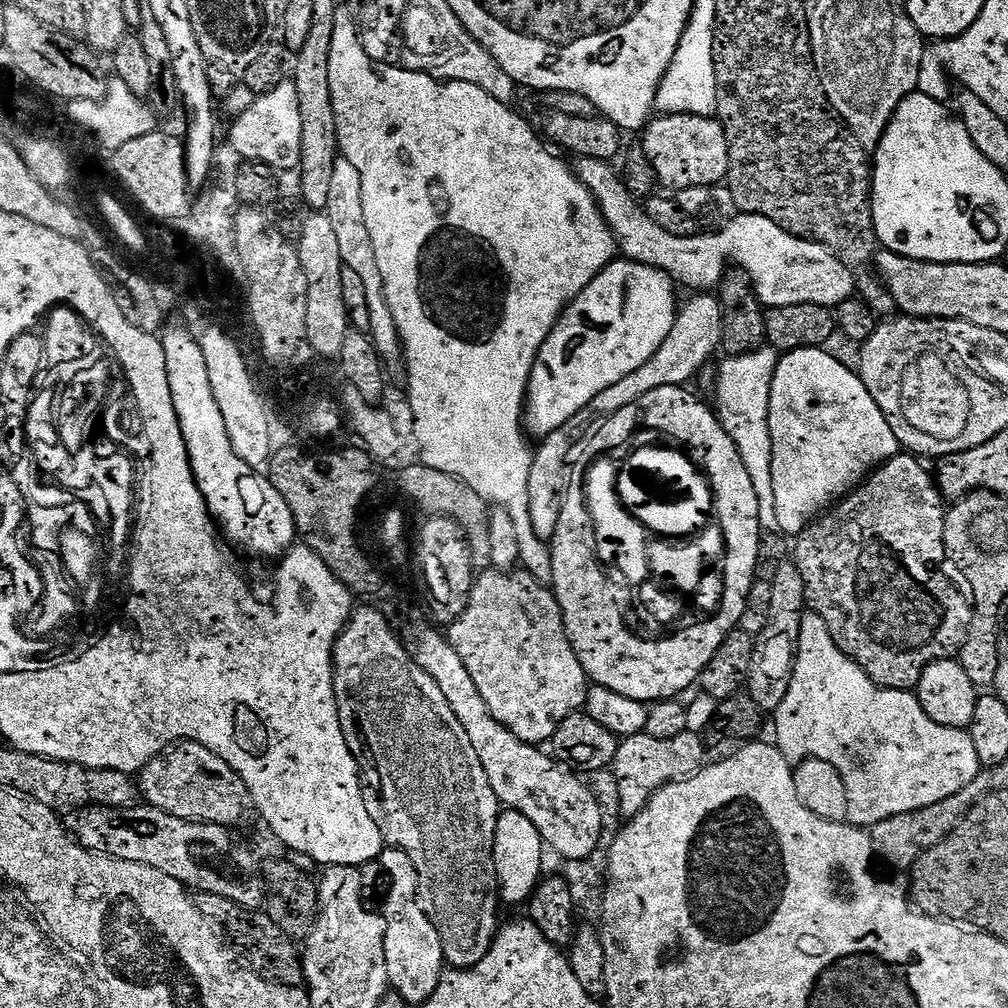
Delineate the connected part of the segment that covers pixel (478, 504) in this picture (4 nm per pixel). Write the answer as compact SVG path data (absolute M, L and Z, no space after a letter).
M415 462L400 476L400 488L421 508L428 512L429 517L445 516L458 526L462 526L464 533L468 535L468 545L472 551L472 567L477 573L489 571L492 568L490 558L490 526L488 517L490 515L490 505L483 500L470 486L466 486L458 478L450 474L442 474L442 470L434 470L426 466L423 462Z

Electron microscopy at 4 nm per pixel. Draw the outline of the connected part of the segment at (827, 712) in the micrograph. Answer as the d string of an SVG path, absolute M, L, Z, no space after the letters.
M811 610L805 611L800 618L800 642L796 646L796 663L792 665L792 677L784 699L775 705L774 711L776 711L776 737L774 737L776 747L793 766L801 764L804 760L830 762L830 766L834 766L834 770L838 770L838 774L842 774L842 782L846 782L848 820L857 828L868 830L878 822L886 822L886 818L894 818L894 814L910 814L914 810L934 806L934 802L942 802L946 798L950 798L950 794L958 794L958 790L966 790L966 786L970 786L970 782L974 782L974 778L982 770L978 762L978 754L974 750L971 731L938 726L934 722L934 718L930 718L930 714L926 714L926 710L922 710L920 699L916 696L915 691L899 692L893 688L879 688L850 657L842 654L842 650L838 650L834 638L830 638L830 630L826 630L826 622L822 622L820 615Z

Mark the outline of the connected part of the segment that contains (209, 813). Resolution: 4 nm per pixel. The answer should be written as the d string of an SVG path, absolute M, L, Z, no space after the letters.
M185 740L173 751L157 756L138 773L138 792L145 805L174 818L231 829L250 812L250 795L242 778L212 748Z

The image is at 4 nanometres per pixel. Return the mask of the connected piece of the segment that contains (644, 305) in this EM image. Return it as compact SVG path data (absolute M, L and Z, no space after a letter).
M617 258L604 267L590 282L590 286L586 286L586 290L582 290L582 294L578 294L564 309L546 342L542 342L538 350L524 405L522 423L527 435L543 438L554 434L554 430L558 430L558 426L566 426L566 422L570 422L570 418L574 418L582 406L594 402L602 390L614 386L614 382L622 382L622 378L626 378L626 374L634 374L638 366L646 366L674 326L678 311L676 292L677 285L667 274L654 266L640 264L637 260Z

